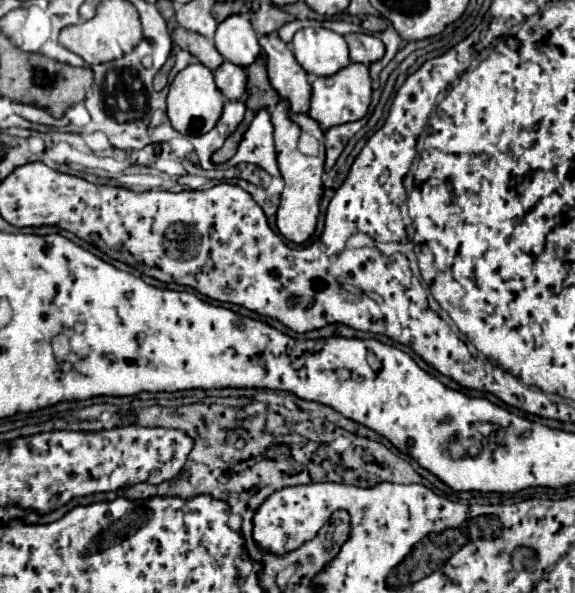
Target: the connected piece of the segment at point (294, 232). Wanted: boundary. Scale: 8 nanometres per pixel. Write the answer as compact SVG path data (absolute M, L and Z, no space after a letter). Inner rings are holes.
M281 100L273 110L271 110L271 122L275 126L275 148L277 148L277 162L279 170L285 180L285 190L281 194L281 206L277 210L277 228L279 232L295 242L295 244L305 244L317 226L317 216L319 216L319 202L323 196L323 166L325 166L325 148L323 148L323 130L315 120L311 120L307 114L293 114L289 110L289 102ZM307 130L311 136L315 136L321 144L321 150L317 156L305 156L297 150L297 140L301 132Z

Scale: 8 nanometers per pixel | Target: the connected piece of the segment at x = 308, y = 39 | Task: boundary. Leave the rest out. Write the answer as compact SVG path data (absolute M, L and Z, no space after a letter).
M303 28L293 36L291 44L297 62L307 74L333 76L351 64L345 38L327 28Z

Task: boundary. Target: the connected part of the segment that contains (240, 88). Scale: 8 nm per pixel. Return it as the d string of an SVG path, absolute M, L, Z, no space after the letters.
M223 62L221 68L217 68L213 74L215 74L217 88L221 90L221 94L227 100L239 100L245 94L247 74L241 66L231 64L231 62Z

